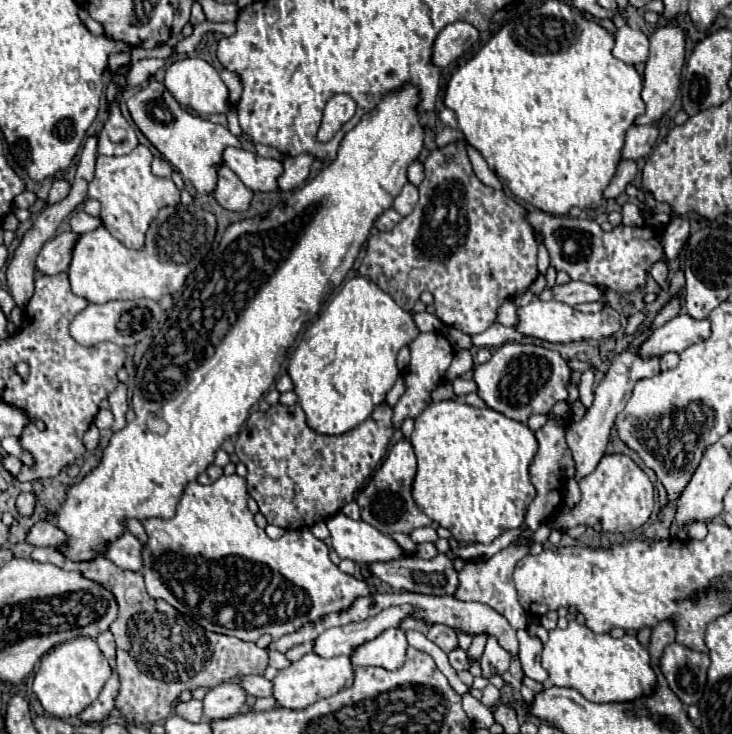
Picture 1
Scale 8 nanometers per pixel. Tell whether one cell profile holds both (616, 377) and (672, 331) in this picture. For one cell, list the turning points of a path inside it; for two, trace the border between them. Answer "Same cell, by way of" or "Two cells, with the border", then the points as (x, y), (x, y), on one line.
Two cells, with the border (649, 330), (648, 336), (642, 341), (642, 344), (637, 348), (637, 354), (642, 359), (651, 359), (654, 357), (659, 357), (661, 359)

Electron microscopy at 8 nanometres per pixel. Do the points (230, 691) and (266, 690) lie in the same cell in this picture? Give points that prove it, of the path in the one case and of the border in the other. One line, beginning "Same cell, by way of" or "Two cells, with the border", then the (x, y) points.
Two cells, with the border (240, 681), (242, 687), (246, 690), (248, 697)

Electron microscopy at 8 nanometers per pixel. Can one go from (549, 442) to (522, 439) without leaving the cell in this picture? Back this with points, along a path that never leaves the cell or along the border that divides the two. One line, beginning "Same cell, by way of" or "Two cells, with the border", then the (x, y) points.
Two cells, with the border (525, 520), (528, 507), (530, 507), (537, 495), (530, 473), (531, 462), (534, 462), (534, 457), (539, 449), (535, 432)

